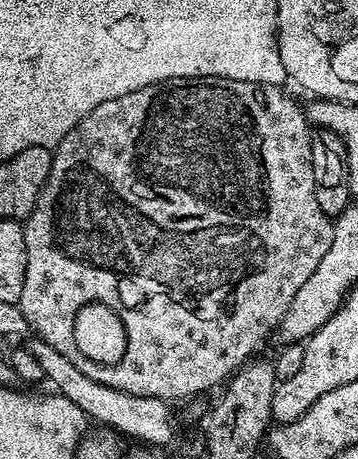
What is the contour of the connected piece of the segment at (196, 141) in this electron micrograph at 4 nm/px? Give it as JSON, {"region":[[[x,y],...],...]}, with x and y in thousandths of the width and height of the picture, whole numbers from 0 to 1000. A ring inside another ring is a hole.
{"region":[[[592,172],[584,176],[489,176],[455,181],[439,190],[405,190],[380,203],[332,203],[324,220],[291,220],[246,255],[235,255],[193,290],[148,322],[145,368],[134,394],[106,431],[95,462],[67,479],[73,505],[67,534],[73,536],[73,593],[67,595],[67,638],[47,662],[61,671],[67,691],[78,699],[87,723],[103,736],[120,739],[134,752],[148,752],[176,778],[190,778],[235,821],[257,821],[257,830],[279,830],[279,839],[302,839],[313,847],[335,847],[346,856],[369,856],[380,865],[436,865],[466,874],[486,869],[531,869],[539,861],[564,861],[573,852],[617,845],[642,819],[679,797],[712,771],[709,763],[740,743],[751,730],[763,732],[777,719],[793,682],[804,682],[804,664],[816,664],[816,647],[838,638],[849,612],[883,595],[883,582],[905,562],[905,551],[927,542],[933,514],[933,477],[894,455],[894,438],[883,438],[877,418],[877,370],[872,368],[872,316],[866,296],[872,270],[855,255],[852,240],[821,216],[807,216],[788,200],[785,187],[763,181],[696,181],[693,176],[648,176],[645,172]]]}

